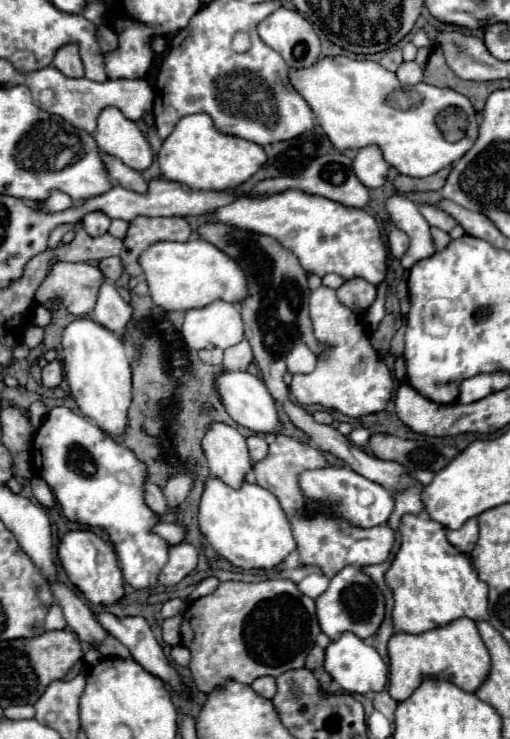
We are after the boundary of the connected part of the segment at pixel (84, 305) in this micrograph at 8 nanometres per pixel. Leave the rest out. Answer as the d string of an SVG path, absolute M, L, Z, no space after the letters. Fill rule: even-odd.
M58 262L36 290L36 302L60 300L70 314L84 316L94 310L102 282L106 282L104 274L92 264Z

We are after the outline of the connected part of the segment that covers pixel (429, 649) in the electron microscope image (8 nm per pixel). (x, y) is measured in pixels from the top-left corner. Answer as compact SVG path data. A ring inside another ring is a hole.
M458 618L448 626L424 632L406 634L396 632L388 642L390 656L390 696L396 702L404 702L412 692L428 678L446 680L462 688L464 692L476 692L490 674L490 654L478 634L476 622L470 618Z

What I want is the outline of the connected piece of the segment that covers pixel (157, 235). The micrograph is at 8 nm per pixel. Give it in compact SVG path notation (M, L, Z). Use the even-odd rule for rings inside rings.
M136 216L130 222L128 234L124 238L124 250L120 252L124 270L130 276L142 276L142 266L138 262L140 254L156 242L174 240L186 242L190 238L190 226L184 218L150 218Z

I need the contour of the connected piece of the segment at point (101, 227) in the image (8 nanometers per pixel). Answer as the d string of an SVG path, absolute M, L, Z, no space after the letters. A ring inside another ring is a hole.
M92 212L92 214L88 214L88 216L82 220L82 228L84 228L92 238L96 238L96 236L102 236L102 234L108 232L110 222L112 222L112 220L110 220L106 214L102 214L102 212Z

